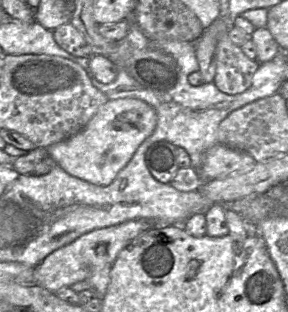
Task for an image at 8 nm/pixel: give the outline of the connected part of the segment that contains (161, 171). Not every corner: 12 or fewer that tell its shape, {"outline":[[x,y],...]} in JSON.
{"outline":[[162,141],[145,154],[151,175],[170,184],[178,167],[177,146]]}

